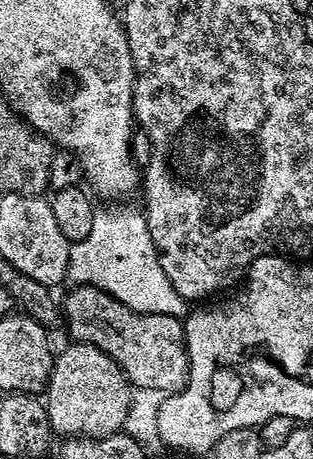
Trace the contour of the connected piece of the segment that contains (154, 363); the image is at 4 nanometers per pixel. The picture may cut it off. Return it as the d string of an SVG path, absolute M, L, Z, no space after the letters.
M77 286L72 289L74 291L66 300L63 300L63 315L67 325L67 331L74 341L82 344L90 344L99 350L103 350L103 354L110 356L117 365L123 370L123 374L133 385L134 389L141 390L141 388L150 388L153 392L161 392L160 394L172 394L181 392L185 389L185 383L189 381L189 351L185 349L185 325L178 318L168 316L161 313L141 313L134 309L129 309L121 301L117 301L111 294L105 292L103 289L93 288L90 286Z

